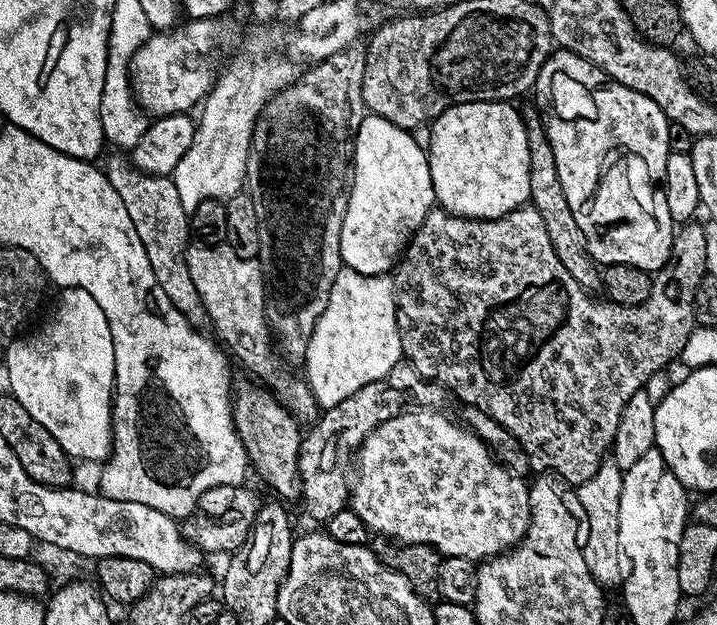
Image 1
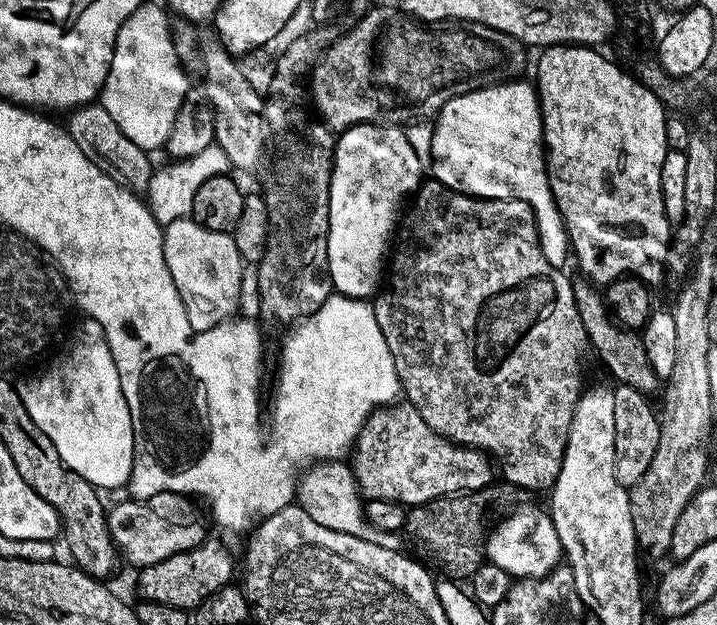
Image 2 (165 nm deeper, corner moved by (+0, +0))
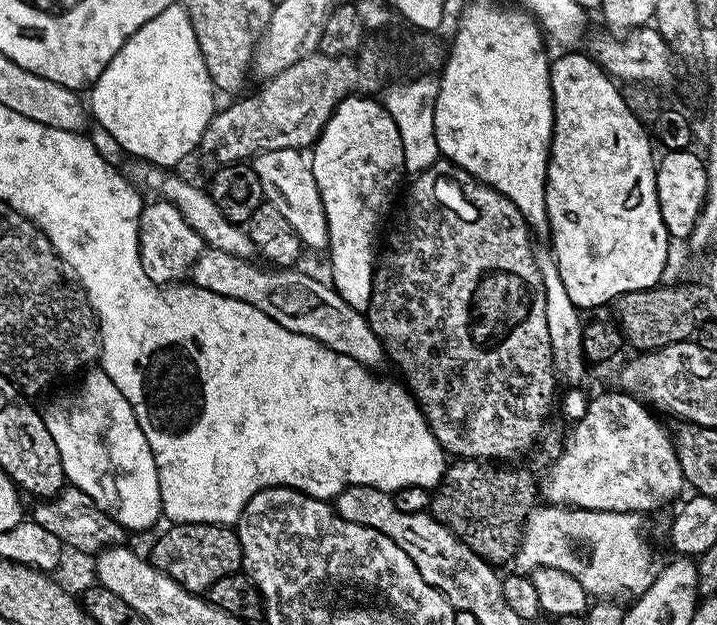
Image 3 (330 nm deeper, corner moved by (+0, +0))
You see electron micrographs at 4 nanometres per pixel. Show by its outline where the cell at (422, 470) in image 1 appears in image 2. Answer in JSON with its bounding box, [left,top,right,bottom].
[486,507,562,580]

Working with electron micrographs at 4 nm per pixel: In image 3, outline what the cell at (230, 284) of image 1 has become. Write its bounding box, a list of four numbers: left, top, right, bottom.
[140,199,204,286]

